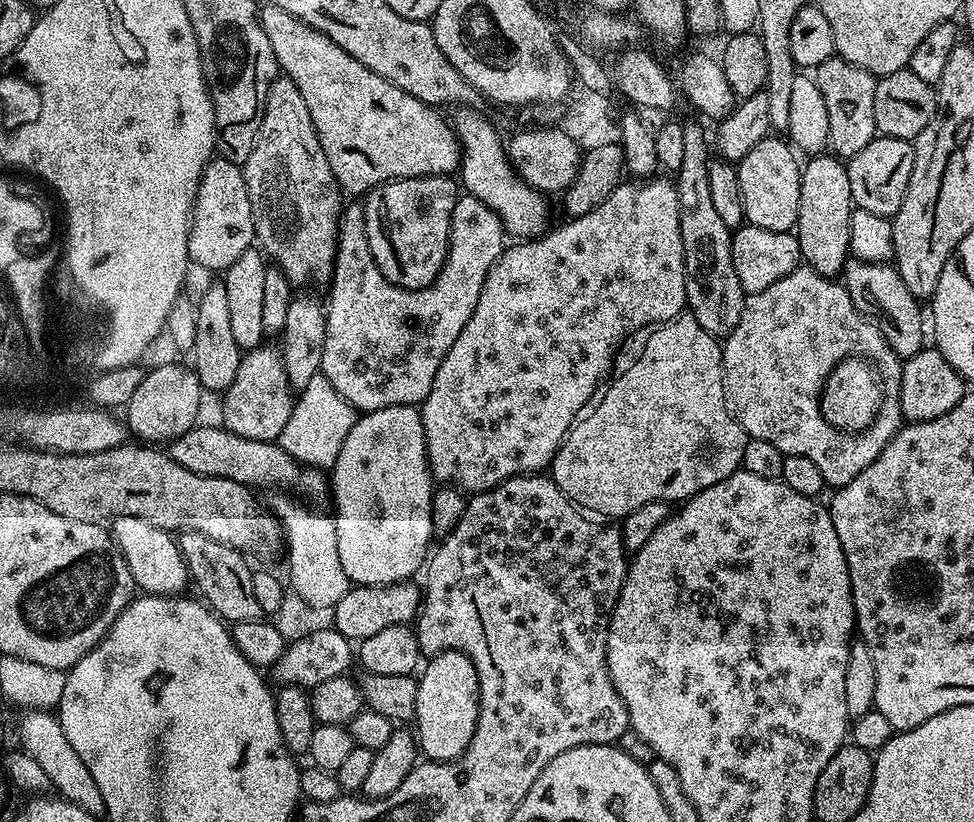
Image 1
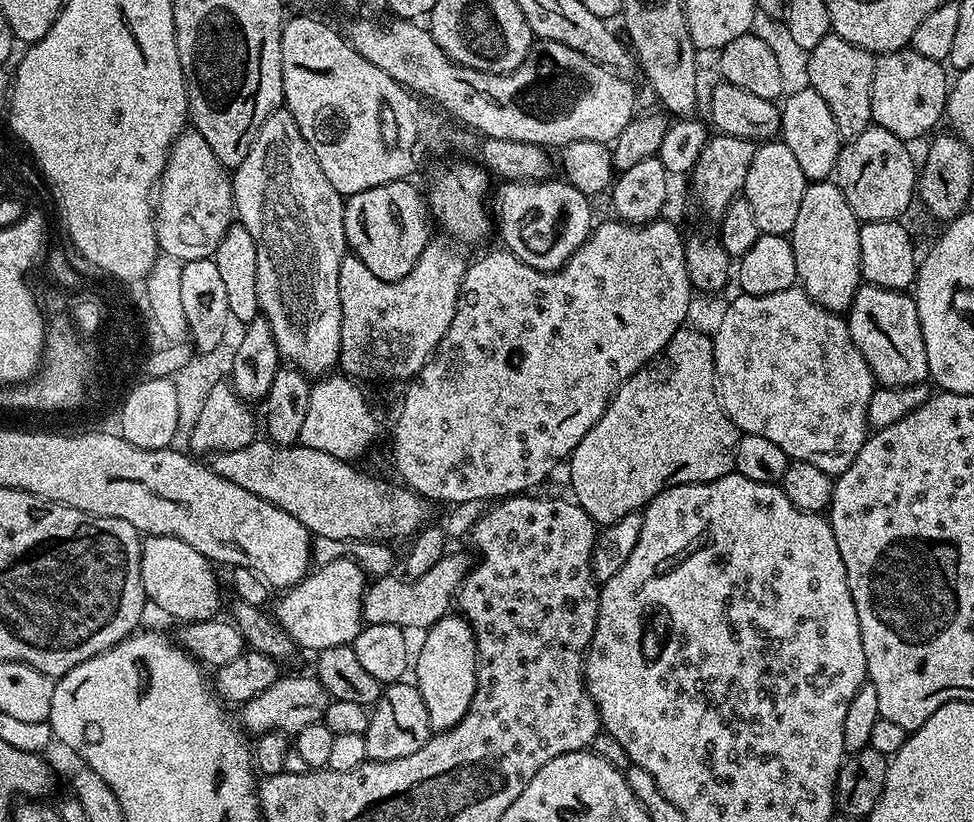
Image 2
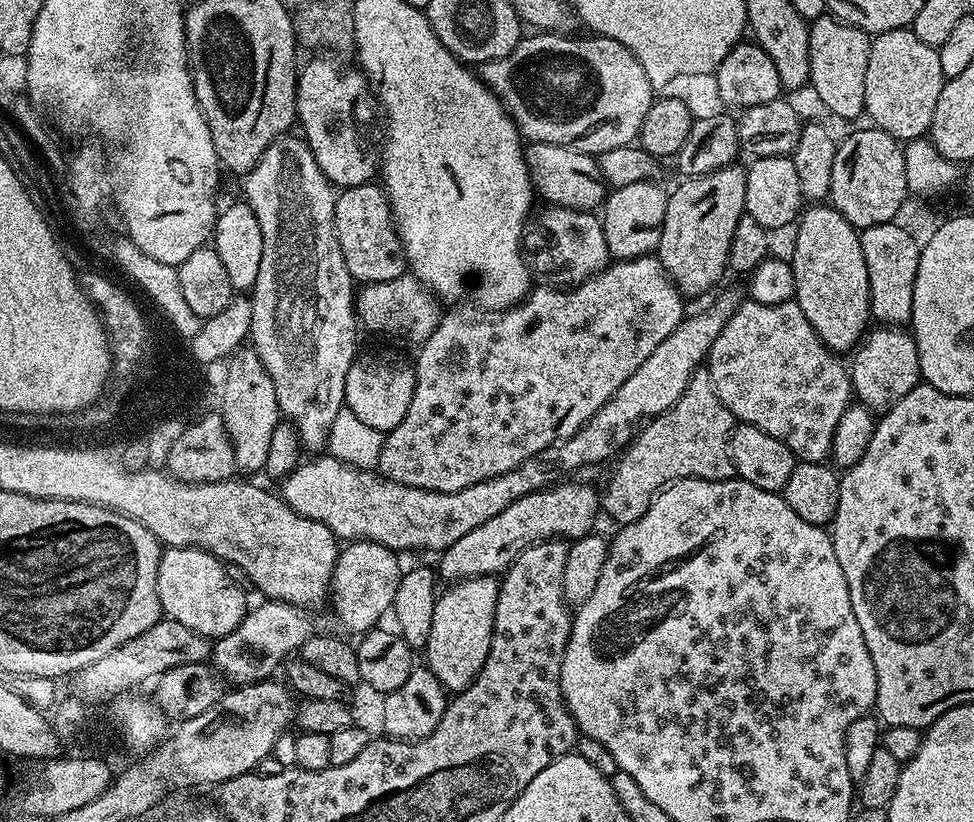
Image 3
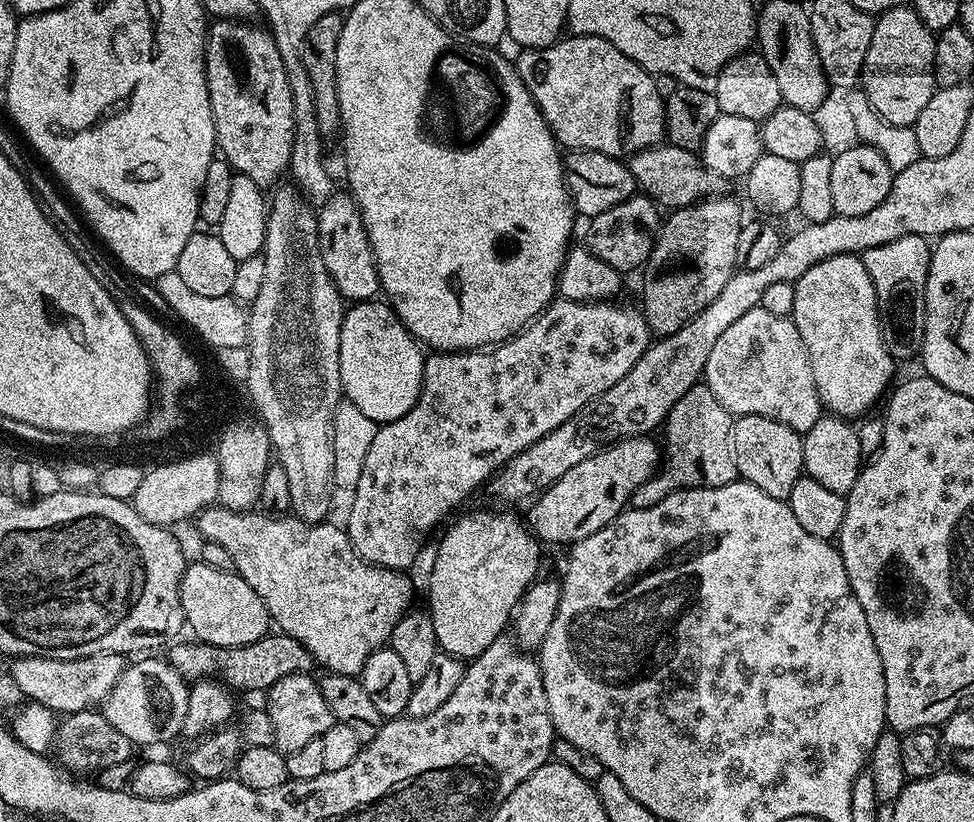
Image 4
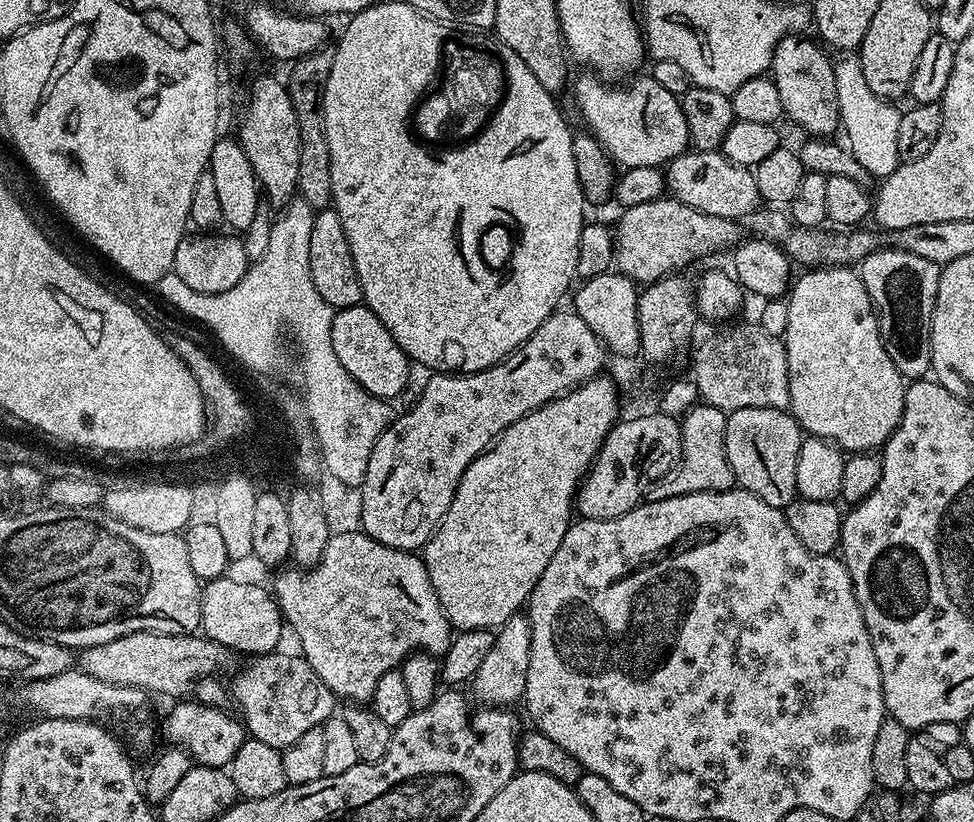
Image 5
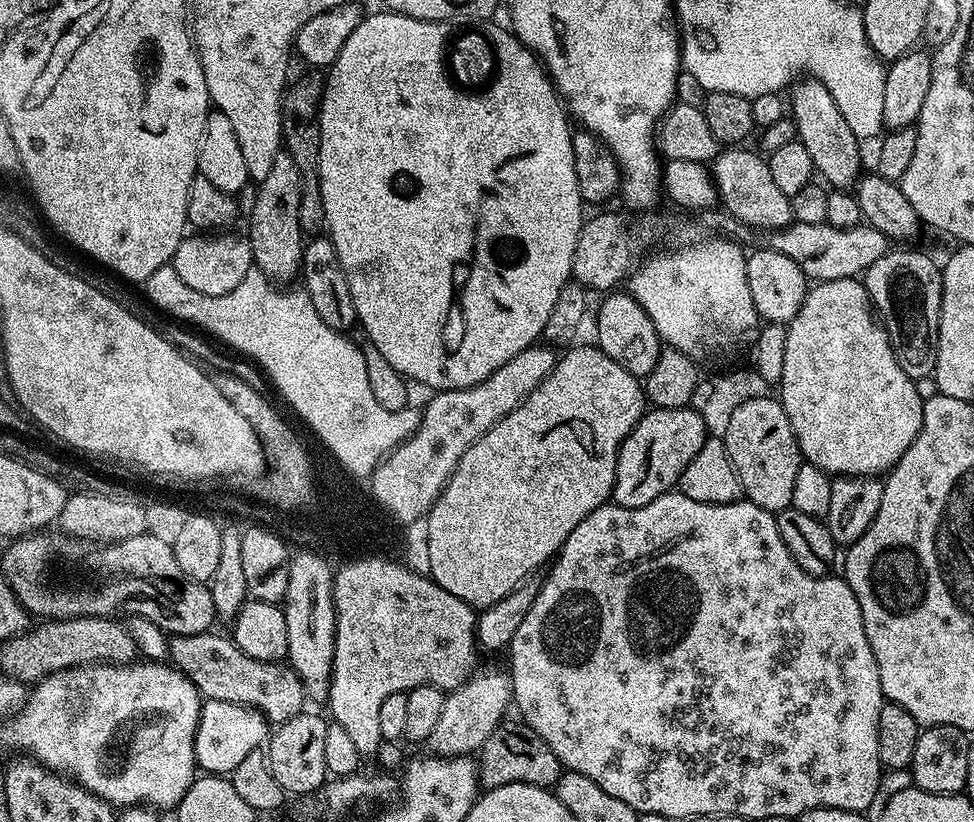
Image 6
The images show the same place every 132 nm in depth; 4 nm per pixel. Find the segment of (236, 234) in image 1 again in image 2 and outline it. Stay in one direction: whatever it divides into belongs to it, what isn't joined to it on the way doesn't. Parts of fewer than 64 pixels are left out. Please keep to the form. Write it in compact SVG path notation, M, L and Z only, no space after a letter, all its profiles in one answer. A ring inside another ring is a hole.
M185 130L173 144L172 153L168 155L168 166L158 181L158 199L154 204L154 219L156 243L163 255L173 256L178 262L215 257L218 242L222 242L228 225L234 220L232 181L229 169L218 162L214 150L210 150L206 138L202 138L200 132Z

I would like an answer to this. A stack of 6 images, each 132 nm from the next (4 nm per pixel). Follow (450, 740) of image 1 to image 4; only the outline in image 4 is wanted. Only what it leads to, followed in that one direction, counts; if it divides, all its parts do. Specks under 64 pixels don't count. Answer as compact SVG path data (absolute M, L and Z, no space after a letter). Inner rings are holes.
M504 510L508 512L468 512L461 520L456 520L444 532L444 537L440 540L440 545L436 548L436 557L432 560L432 573L428 576L428 605L426 611L434 622L434 634L436 635L436 647L439 651L456 656L465 662L471 662L476 657L481 656L490 646L490 642L501 639L505 635L504 627L509 627L510 617L515 613L520 599L526 594L526 590L532 585L533 580L537 579L540 568L540 548L541 541L532 535L531 531L526 527L525 521L520 520L512 513L512 510Z

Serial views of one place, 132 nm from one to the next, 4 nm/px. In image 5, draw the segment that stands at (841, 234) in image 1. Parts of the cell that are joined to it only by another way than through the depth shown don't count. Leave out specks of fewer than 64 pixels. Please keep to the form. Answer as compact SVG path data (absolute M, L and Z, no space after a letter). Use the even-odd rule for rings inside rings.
M816 266L811 270L795 277L786 299L790 318L786 318L786 330L783 334L784 349L786 350L786 366L788 367L788 381L790 382L790 398L788 399L788 408L792 417L800 423L801 429L808 436L821 436L824 440L831 440L837 448L845 453L853 452L871 452L873 450L883 449L884 443L894 434L898 422L902 418L904 409L904 390L906 387L905 377L890 362L890 354L886 354L886 346L880 337L880 323L876 321L876 310L872 307L870 294L866 294L866 286L860 280L859 271L853 270L848 266Z

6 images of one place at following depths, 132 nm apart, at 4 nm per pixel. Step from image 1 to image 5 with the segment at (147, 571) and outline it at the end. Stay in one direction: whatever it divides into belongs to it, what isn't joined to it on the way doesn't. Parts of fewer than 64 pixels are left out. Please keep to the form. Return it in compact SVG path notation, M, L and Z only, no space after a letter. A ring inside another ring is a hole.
M219 578L209 580L200 593L200 628L208 639L231 648L233 653L249 652L249 657L263 656L281 647L280 635L286 632L286 621L280 615L275 595L267 587L247 584L244 580Z

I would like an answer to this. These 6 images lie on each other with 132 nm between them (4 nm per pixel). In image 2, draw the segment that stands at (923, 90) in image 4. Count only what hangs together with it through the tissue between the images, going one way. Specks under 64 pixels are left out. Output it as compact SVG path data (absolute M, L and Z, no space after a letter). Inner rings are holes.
M911 50L883 53L874 70L872 124L890 130L890 134L905 142L926 135L945 115L950 87L947 74L941 61L924 58Z

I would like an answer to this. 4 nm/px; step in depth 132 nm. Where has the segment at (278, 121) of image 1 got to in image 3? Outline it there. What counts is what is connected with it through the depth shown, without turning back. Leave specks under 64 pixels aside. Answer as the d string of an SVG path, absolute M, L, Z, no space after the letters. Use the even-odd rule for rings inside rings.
M292 135L279 136L243 177L243 199L250 210L254 210L258 226L262 226L262 266L258 266L256 284L250 289L250 344L274 382L281 417L296 427L301 449L308 454L320 454L325 451L334 418L345 407L347 371L358 356L358 321L354 307L354 281L346 270L346 262L342 262L342 250L332 229L337 193L322 174L318 162L314 162L314 154L307 143L299 135Z

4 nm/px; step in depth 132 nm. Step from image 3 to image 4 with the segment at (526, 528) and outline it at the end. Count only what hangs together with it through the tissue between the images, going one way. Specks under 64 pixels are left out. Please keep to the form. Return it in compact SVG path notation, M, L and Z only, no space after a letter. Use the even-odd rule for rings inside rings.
M651 435L631 436L566 470L562 478L535 497L536 505L526 515L526 524L532 535L545 545L571 546L582 538L590 538L590 534L598 534L602 526L631 505L634 490L656 475L661 467L662 448L652 439Z

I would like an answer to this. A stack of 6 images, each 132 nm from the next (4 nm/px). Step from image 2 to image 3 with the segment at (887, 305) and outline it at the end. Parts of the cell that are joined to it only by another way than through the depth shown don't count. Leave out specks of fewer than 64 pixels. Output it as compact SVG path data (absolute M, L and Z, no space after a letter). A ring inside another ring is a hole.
M900 326L873 327L851 353L850 375L855 399L872 413L883 414L898 406L922 380L918 346L911 331Z

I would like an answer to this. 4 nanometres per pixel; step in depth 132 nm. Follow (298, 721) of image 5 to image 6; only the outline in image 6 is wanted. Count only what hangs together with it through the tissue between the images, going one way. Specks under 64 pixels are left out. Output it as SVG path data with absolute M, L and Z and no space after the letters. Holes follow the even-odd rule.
M216 630L199 632L198 634L190 634L189 636L172 636L168 641L168 655L171 663L175 665L175 667L179 668L184 675L190 678L190 682L197 688L197 690L200 691L201 697L203 697L204 700L217 699L219 702L238 703L244 707L253 708L254 710L262 713L265 719L268 720L269 725L272 726L282 725L290 718L294 718L298 713L305 711L306 697L304 694L304 683L302 682L302 678L298 678L298 674L291 668L291 666L287 663L277 662L274 660L259 660L258 658L250 658L250 654L246 654L236 645L236 643L231 640L231 638L227 635L219 636L219 634L216 633Z

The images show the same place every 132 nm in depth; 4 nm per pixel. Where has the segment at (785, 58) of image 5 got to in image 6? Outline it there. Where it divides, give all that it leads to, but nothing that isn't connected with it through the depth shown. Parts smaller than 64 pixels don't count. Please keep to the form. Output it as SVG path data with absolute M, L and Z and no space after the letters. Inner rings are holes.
M811 78L797 79L791 85L790 92L793 92L792 100L790 96L790 118L796 124L796 139L802 146L806 146L819 179L836 190L851 189L862 175L861 141L854 134L854 130L846 126L846 118L842 118L838 102L834 102L830 90L826 90L822 82Z

